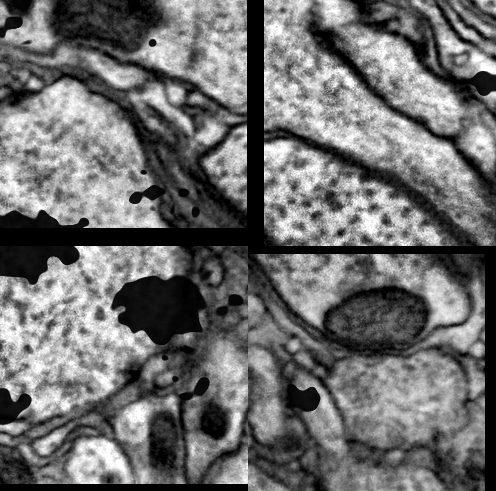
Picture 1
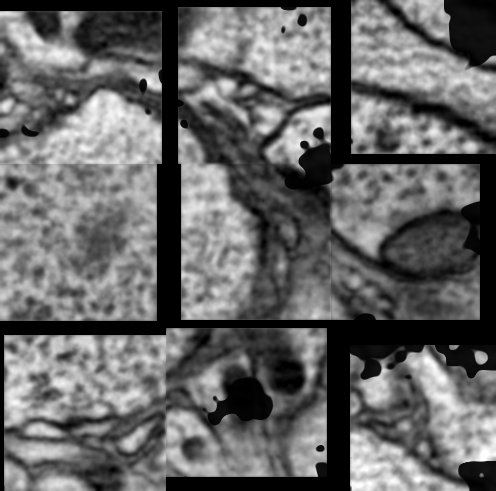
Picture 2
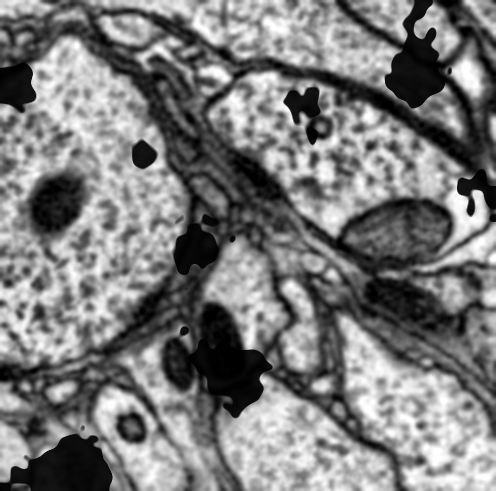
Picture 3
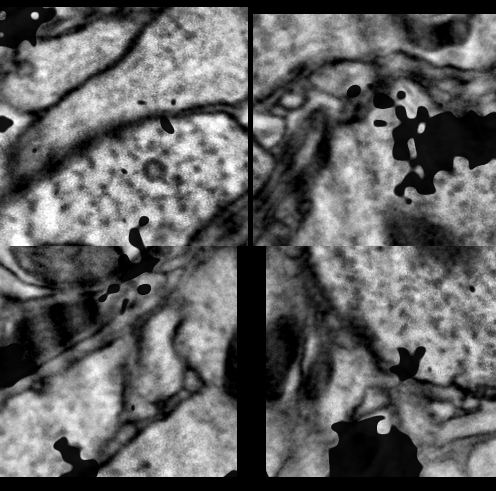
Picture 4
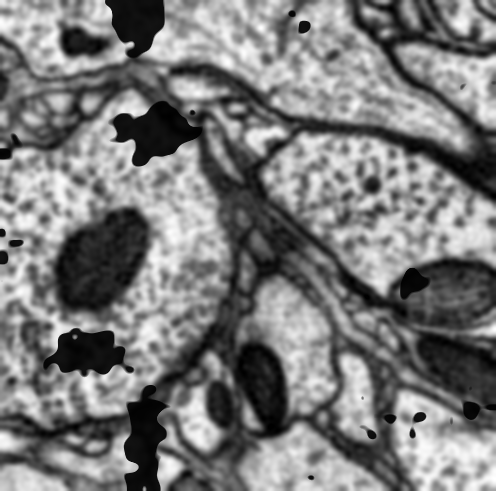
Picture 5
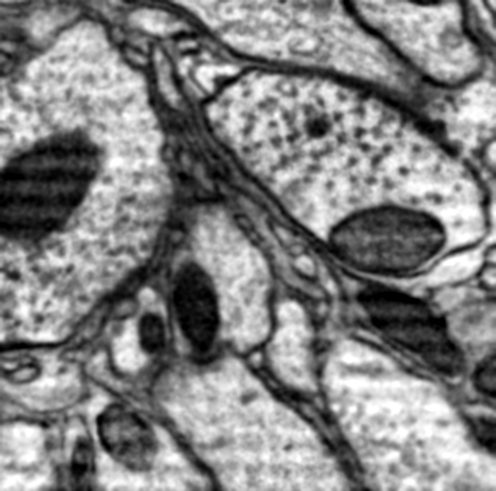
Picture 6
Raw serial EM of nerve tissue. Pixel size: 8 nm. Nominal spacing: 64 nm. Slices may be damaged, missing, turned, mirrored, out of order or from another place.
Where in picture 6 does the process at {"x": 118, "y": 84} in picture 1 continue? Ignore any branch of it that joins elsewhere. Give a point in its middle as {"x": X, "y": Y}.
{"x": 159, "y": 23}

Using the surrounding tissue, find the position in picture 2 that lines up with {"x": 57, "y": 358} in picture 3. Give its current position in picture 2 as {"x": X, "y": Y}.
{"x": 125, "y": 406}

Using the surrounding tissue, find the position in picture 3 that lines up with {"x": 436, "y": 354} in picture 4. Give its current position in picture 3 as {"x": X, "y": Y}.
{"x": 59, "y": 334}

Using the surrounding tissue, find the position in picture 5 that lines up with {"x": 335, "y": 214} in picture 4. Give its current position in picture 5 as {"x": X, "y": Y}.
{"x": 194, "y": 223}

